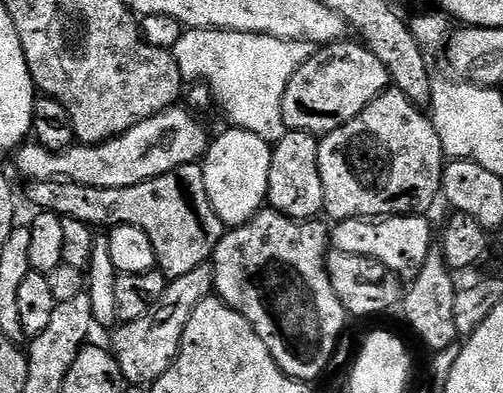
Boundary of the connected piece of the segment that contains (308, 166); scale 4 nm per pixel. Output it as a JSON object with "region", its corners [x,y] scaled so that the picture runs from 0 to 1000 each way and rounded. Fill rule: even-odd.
{"region":[[[571,331],[569,344],[557,349],[553,364],[543,366],[527,514],[565,552],[624,562],[642,545],[644,461],[636,461],[632,369],[634,356],[626,346],[581,331]]]}

